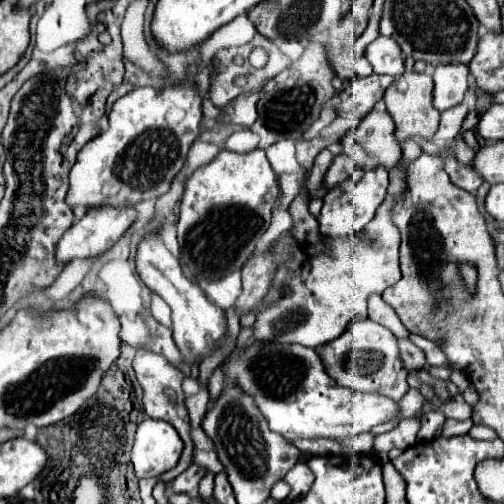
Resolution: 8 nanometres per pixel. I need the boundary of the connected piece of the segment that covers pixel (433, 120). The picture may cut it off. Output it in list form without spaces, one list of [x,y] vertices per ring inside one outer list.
[[[405,73],[395,79],[385,93],[385,105],[395,121],[395,137],[399,141],[409,137],[433,139],[439,129],[439,111],[433,107],[433,79],[425,73]]]

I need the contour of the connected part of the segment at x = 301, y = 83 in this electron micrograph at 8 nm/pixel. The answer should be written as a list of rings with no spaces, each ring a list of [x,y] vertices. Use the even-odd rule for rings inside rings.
[[[309,43],[299,61],[289,65],[287,77],[279,81],[279,85],[269,85],[257,103],[259,117],[251,129],[261,137],[259,147],[267,149],[281,139],[301,139],[301,135],[319,117],[323,105],[335,95],[335,87],[331,85],[333,79],[335,71],[331,69],[325,45]]]

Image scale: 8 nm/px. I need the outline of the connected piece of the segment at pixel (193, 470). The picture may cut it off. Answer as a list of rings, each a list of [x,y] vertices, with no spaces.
[[[193,463],[185,473],[181,473],[175,481],[171,481],[169,487],[171,487],[175,493],[191,493],[191,495],[195,495],[195,493],[197,493],[197,485],[199,485],[199,481],[205,477],[205,473],[207,473],[205,467]]]

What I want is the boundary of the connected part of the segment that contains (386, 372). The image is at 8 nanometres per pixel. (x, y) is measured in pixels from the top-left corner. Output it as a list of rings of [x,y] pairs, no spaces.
[[[371,319],[351,321],[347,331],[341,337],[317,347],[317,353],[323,359],[325,369],[333,379],[355,391],[381,393],[381,395],[391,397],[393,401],[399,401],[409,389],[407,379],[405,379],[407,371],[403,363],[399,361],[397,337],[389,329],[385,329],[383,325]]]

